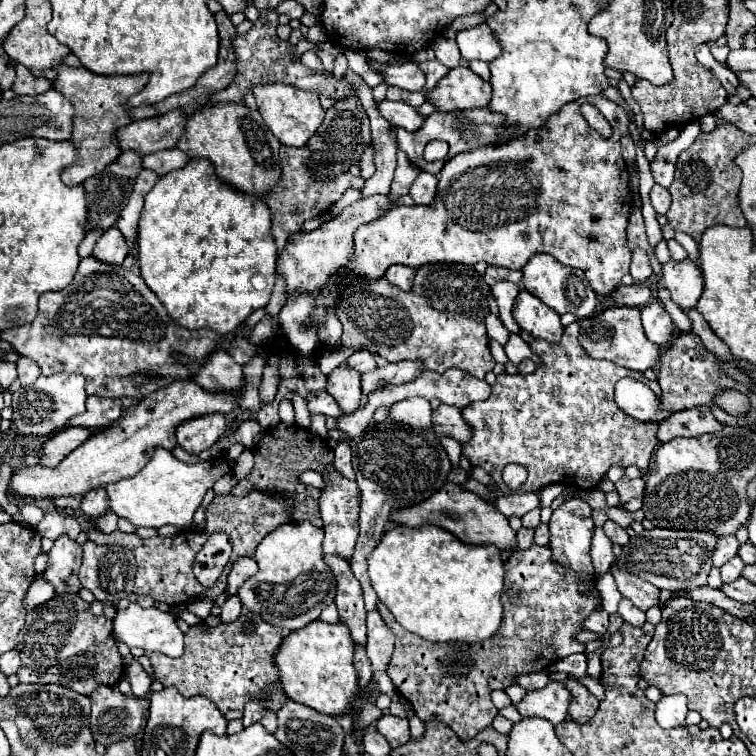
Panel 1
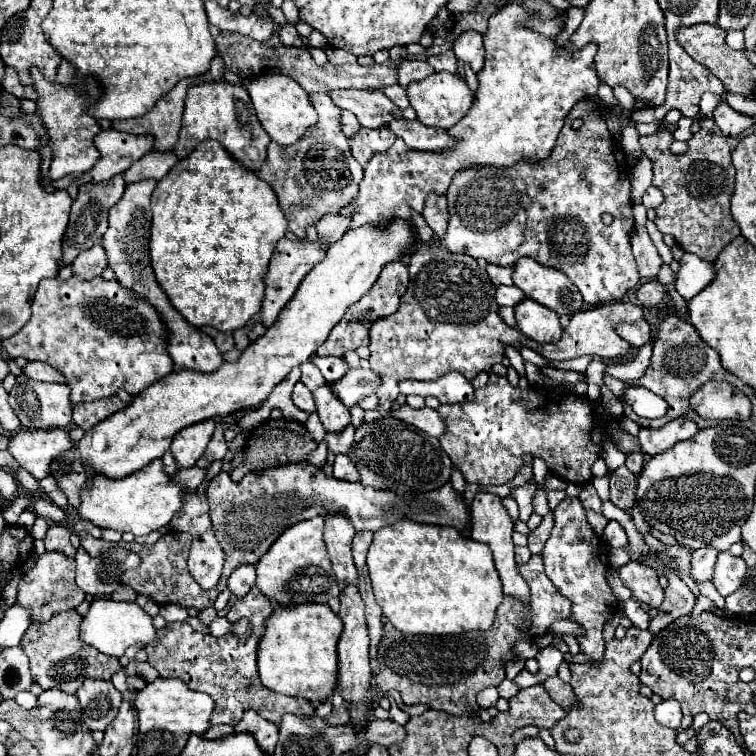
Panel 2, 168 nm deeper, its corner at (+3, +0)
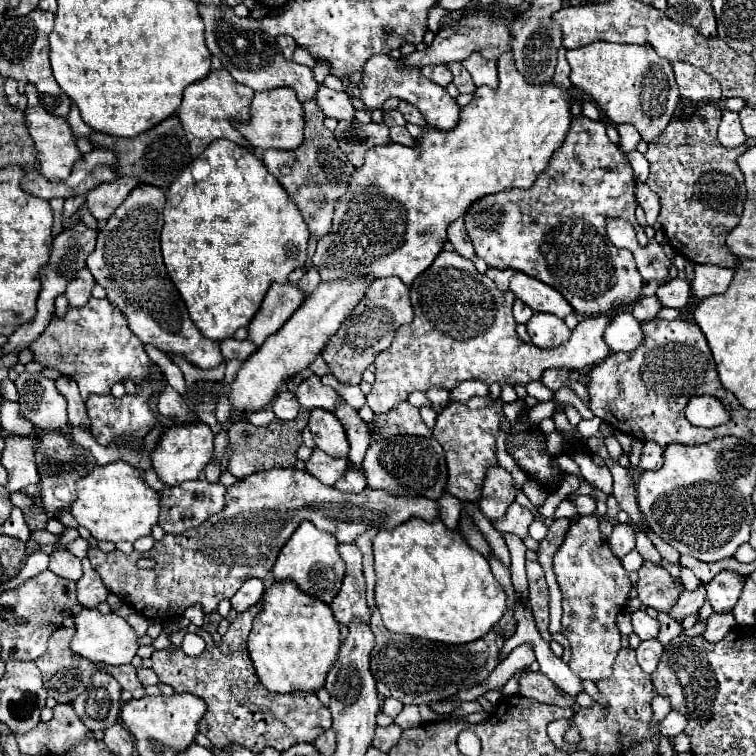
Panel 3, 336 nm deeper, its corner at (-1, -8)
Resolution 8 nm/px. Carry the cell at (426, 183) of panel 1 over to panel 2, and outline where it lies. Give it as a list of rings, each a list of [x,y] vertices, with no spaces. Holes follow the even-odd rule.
[[[429,194],[423,208],[423,218],[437,236],[443,236],[447,232],[447,220],[449,220],[447,198],[439,194]]]

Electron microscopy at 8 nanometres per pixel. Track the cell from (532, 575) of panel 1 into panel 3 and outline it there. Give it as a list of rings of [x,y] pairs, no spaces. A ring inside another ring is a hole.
[[[379,612],[371,614],[369,626],[375,634],[375,648],[371,652],[371,672],[377,682],[377,692],[383,698],[397,698],[403,704],[429,704],[457,696],[461,690],[481,686],[501,662],[501,648],[505,638],[489,632],[469,644],[439,644],[407,634],[387,632]]]

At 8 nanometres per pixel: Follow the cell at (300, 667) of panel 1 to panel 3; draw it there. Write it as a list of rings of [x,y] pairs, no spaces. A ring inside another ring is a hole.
[[[271,584],[263,594],[263,612],[253,622],[247,640],[249,656],[261,684],[269,692],[313,692],[325,686],[325,678],[337,660],[341,634],[339,624],[327,604],[311,600],[295,584]]]

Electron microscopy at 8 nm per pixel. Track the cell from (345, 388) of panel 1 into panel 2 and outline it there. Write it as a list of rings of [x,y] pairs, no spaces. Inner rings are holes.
[[[327,384],[319,386],[313,392],[313,396],[317,406],[315,412],[327,432],[341,432],[343,428],[347,428],[347,424],[351,424],[349,408],[339,402],[339,398],[333,394],[333,390]]]

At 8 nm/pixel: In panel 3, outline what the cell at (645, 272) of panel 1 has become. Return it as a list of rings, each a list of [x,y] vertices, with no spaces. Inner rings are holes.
[[[649,240],[647,246],[639,246],[633,254],[635,254],[637,270],[645,282],[655,280],[655,278],[665,278],[669,274],[671,262],[667,260],[659,242]]]

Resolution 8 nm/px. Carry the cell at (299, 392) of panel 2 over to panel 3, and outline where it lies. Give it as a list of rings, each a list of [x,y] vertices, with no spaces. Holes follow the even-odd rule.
[[[281,390],[271,406],[271,410],[275,412],[277,418],[281,420],[293,420],[297,414],[299,414],[299,402],[297,402],[297,396],[287,392],[287,390]]]

